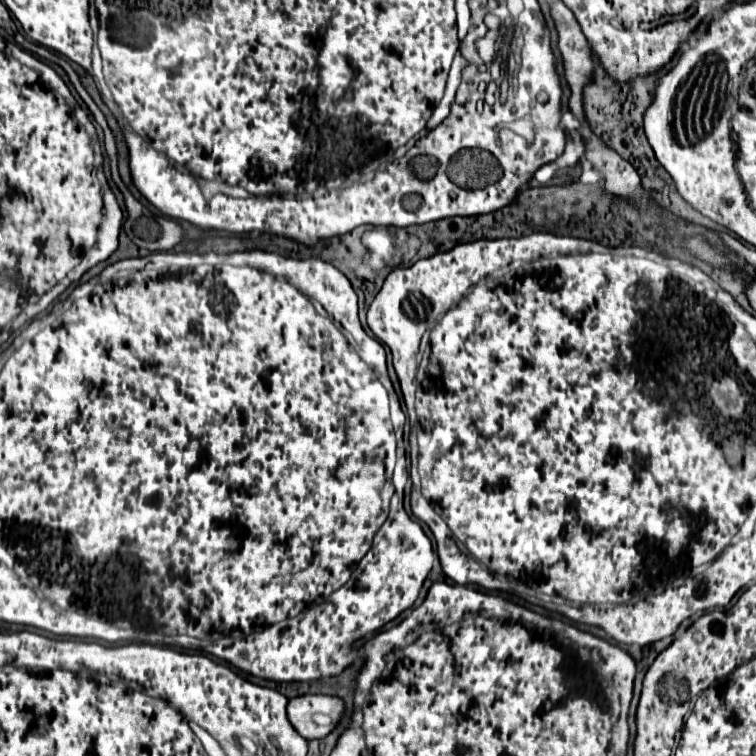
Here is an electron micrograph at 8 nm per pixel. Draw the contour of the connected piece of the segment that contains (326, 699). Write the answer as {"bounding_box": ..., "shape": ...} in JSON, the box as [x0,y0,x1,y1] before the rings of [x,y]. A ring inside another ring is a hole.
{"bounding_box":[288,694,344,738],"shape":[[[304,694],[288,702],[292,726],[306,738],[326,738],[344,716],[344,700],[326,694]]]}

